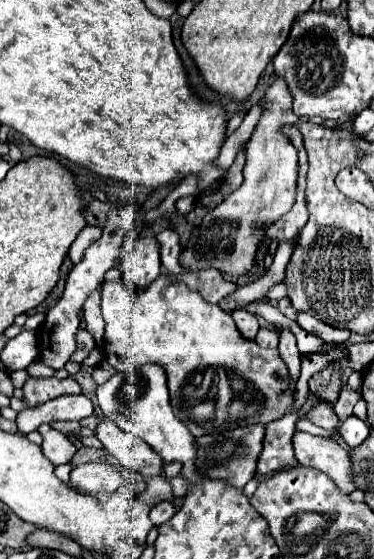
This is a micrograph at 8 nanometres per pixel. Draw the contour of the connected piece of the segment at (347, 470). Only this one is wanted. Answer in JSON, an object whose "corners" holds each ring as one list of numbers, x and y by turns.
{"corners":[[295,431,293,451,299,465,323,471,333,479,341,493,347,495,355,491,355,485,351,481,351,461,347,457,347,449,341,447,333,437,315,437,311,433]]}

